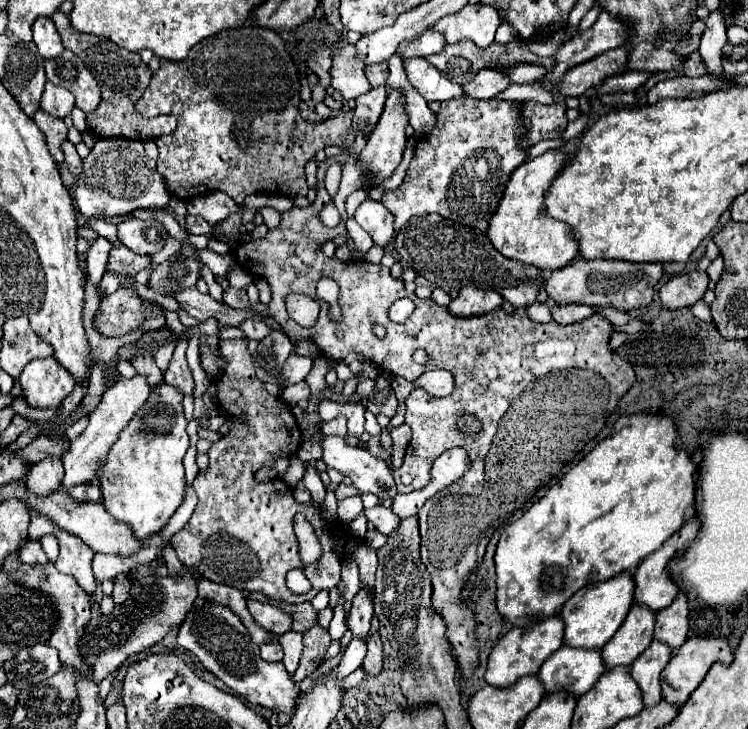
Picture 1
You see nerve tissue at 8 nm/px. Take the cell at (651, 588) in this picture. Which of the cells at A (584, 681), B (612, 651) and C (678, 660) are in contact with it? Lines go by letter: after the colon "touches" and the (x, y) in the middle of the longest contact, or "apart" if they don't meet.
A: apart
B: touches (645, 606)
C: apart

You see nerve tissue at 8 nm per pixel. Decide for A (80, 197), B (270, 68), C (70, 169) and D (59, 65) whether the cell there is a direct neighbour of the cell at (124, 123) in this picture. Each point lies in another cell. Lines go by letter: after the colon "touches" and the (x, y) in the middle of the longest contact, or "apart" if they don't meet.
A: touches (121, 138)
B: touches (157, 115)
C: apart
D: touches (91, 74)

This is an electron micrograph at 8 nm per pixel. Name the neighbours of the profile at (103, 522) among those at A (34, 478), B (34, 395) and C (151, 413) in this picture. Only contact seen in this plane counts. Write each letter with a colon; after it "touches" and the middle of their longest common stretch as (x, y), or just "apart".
A: touches (43, 495)
B: apart
C: touches (123, 522)

